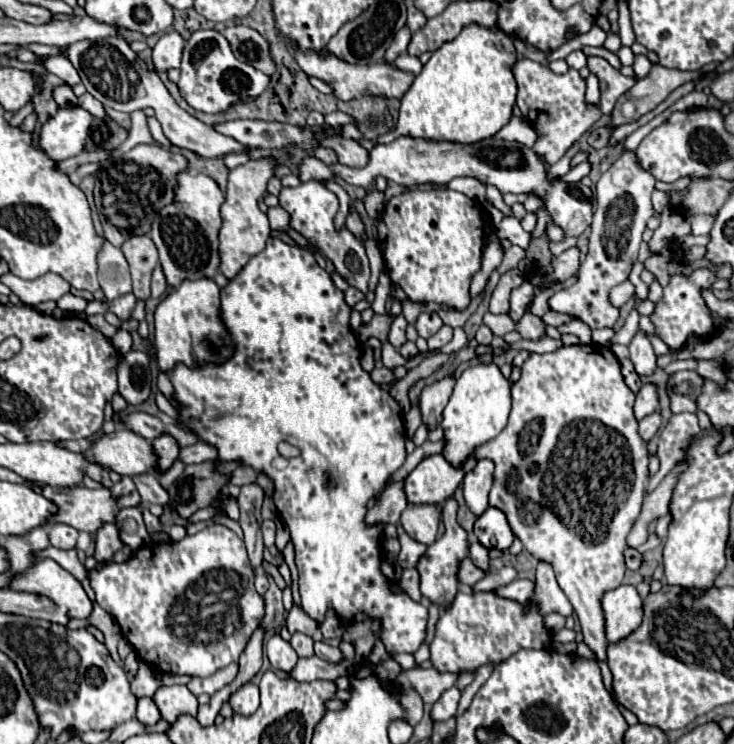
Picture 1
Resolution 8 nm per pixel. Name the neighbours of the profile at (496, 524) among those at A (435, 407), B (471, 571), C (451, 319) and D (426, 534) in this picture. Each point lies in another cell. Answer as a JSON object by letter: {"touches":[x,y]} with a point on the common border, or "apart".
{"A":"apart","B":"apart","C":"apart","D":"apart"}

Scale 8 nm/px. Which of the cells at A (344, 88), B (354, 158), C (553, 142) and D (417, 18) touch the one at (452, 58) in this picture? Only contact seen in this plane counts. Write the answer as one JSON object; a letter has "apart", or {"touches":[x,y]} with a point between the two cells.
{"A":{"touches":[409,87]},"B":{"touches":[363,146]},"C":{"touches":[515,81]},"D":"apart"}

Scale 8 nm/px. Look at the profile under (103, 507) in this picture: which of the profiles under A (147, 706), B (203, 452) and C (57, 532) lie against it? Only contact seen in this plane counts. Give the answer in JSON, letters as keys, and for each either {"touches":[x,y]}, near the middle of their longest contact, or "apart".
{"A":"apart","B":"apart","C":{"touches":[66,525]}}

